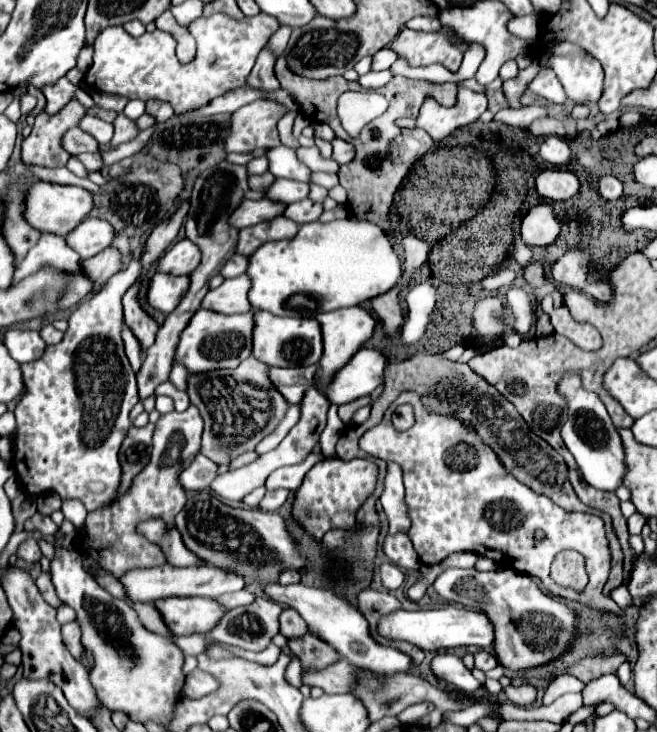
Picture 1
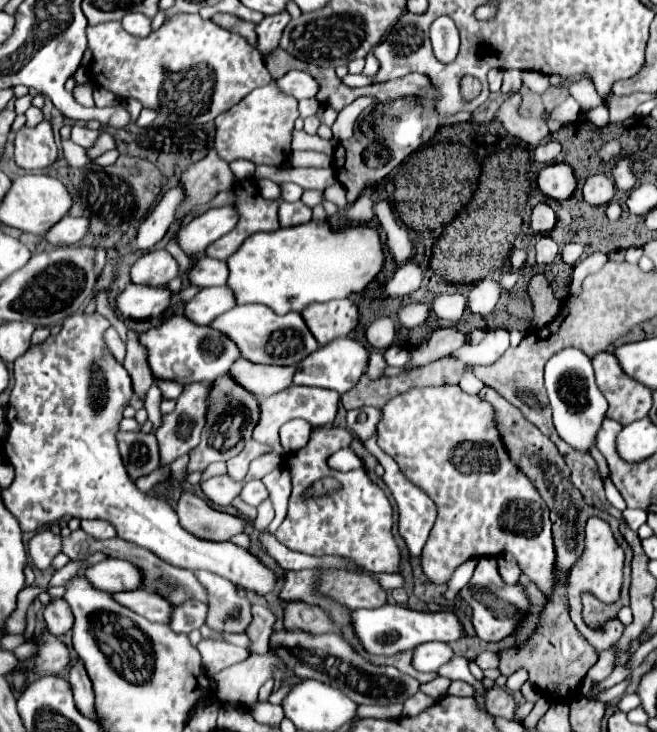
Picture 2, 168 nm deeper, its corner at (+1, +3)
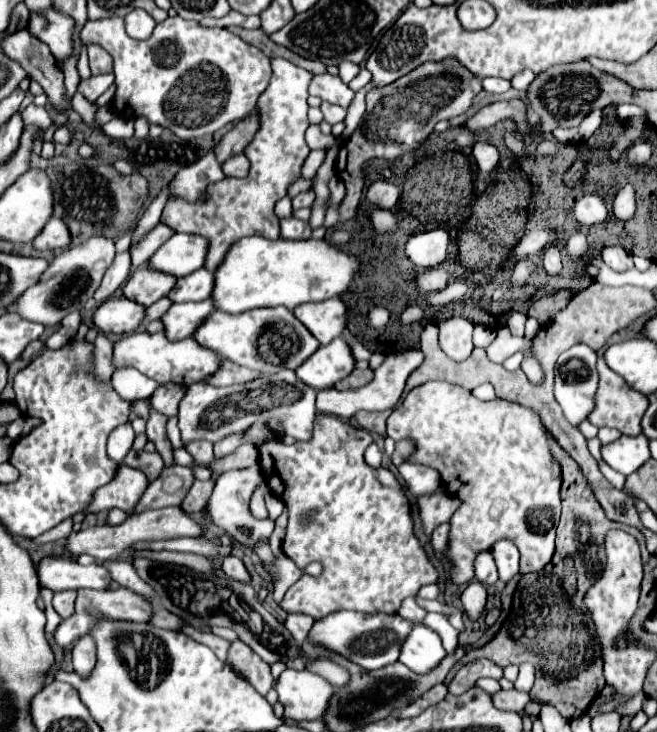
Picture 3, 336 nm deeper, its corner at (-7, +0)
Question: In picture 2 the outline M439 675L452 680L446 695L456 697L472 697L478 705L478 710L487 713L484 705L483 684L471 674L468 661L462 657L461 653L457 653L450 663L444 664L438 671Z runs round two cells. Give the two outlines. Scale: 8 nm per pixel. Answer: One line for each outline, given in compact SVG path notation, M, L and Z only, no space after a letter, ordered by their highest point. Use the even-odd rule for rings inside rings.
M457 653L456 656L450 660L450 663L444 664L438 673L441 676L449 678L449 680L464 681L471 685L471 687L474 688L474 695L472 698L475 699L478 710L487 713L484 705L484 685L471 674L468 667L468 661L465 657L462 657L461 653Z
M456 680L452 681L446 695L456 697L473 697L474 688L467 684L467 682Z

